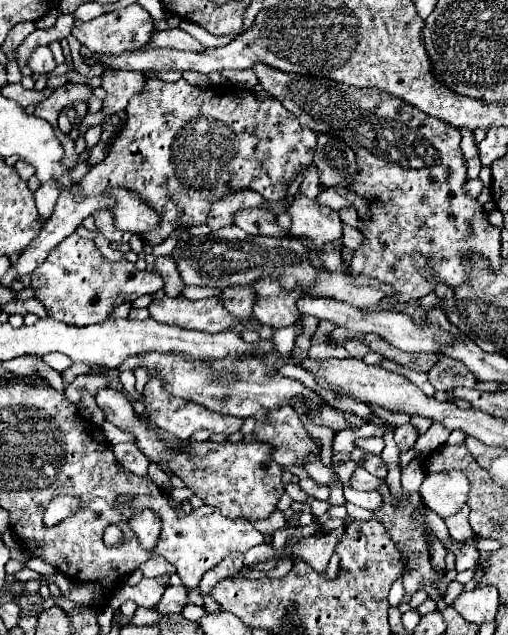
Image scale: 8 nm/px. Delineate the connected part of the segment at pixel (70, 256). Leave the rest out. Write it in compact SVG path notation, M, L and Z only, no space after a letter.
M77 233L65 237L51 253L45 263L33 273L33 287L37 289L37 299L45 305L49 315L67 325L95 325L103 321L111 311L123 301L133 301L141 295L153 295L165 287L163 275L159 271L139 271L129 261L109 263L101 257L99 249L91 239Z

